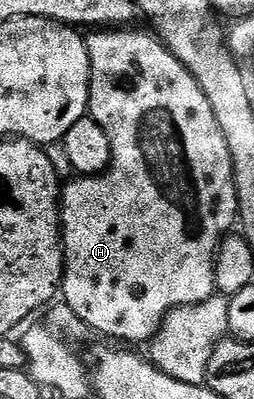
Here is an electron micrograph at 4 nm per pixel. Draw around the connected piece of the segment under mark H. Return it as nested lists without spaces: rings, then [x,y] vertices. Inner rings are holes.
[[[96,29],[87,36],[88,52],[90,53],[90,69],[92,70],[92,80],[90,81],[90,97],[88,98],[88,115],[98,125],[102,125],[102,129],[108,138],[108,144],[112,150],[112,159],[108,163],[108,170],[103,171],[101,175],[86,175],[83,177],[73,178],[71,181],[65,182],[62,187],[60,196],[60,233],[64,245],[64,282],[62,284],[63,302],[75,313],[77,320],[82,324],[85,323],[92,331],[97,331],[100,335],[105,335],[105,340],[116,341],[112,339],[121,339],[121,344],[134,345],[130,343],[147,344],[158,333],[160,326],[164,321],[164,316],[172,310],[178,309],[180,306],[192,306],[195,303],[206,301],[208,298],[217,294],[215,269],[217,263],[217,252],[220,250],[220,244],[225,241],[228,230],[235,228],[238,223],[236,213],[236,182],[232,176],[232,158],[230,157],[230,149],[226,149],[226,137],[222,137],[222,129],[218,129],[218,117],[214,117],[214,109],[210,109],[210,101],[206,101],[206,93],[198,85],[198,81],[186,69],[186,65],[182,61],[178,61],[178,57],[174,57],[171,51],[160,42],[155,34],[149,33],[147,30],[136,31],[137,29]]]

